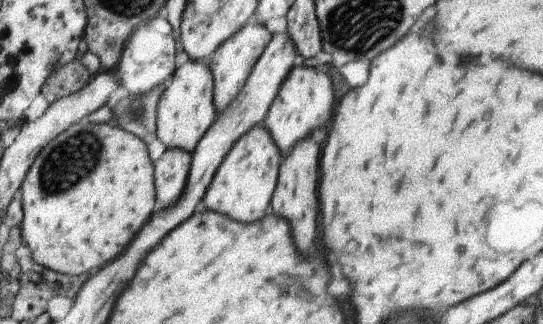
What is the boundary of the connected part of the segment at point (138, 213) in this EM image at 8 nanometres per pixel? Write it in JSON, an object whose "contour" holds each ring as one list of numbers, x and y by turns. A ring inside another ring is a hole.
{"contour":[[85,118,70,126,65,134,71,136,59,135,43,149,22,184,23,244,30,248,31,256,39,264,84,279,87,272,103,268,107,262,115,260,155,212,156,165,149,158,147,143,113,122,92,123]]}

